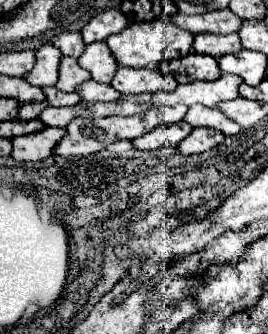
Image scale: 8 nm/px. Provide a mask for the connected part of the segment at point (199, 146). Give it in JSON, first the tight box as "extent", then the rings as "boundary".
{"extent":[178,128,224,154],"boundary":[[[194,128],[188,138],[184,138],[178,146],[182,154],[200,154],[204,150],[210,150],[218,144],[224,142],[224,134],[218,130],[208,130],[208,128]]]}

